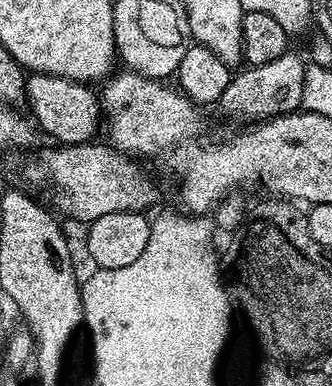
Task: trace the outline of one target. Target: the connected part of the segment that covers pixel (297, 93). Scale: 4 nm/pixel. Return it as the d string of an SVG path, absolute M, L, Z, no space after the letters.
M295 50L282 54L282 58L274 58L274 62L253 64L245 67L245 72L237 71L233 75L230 86L226 86L226 94L222 94L219 103L228 107L232 116L241 116L244 122L270 120L273 116L284 116L287 112L297 111L303 102L303 80L306 60Z

